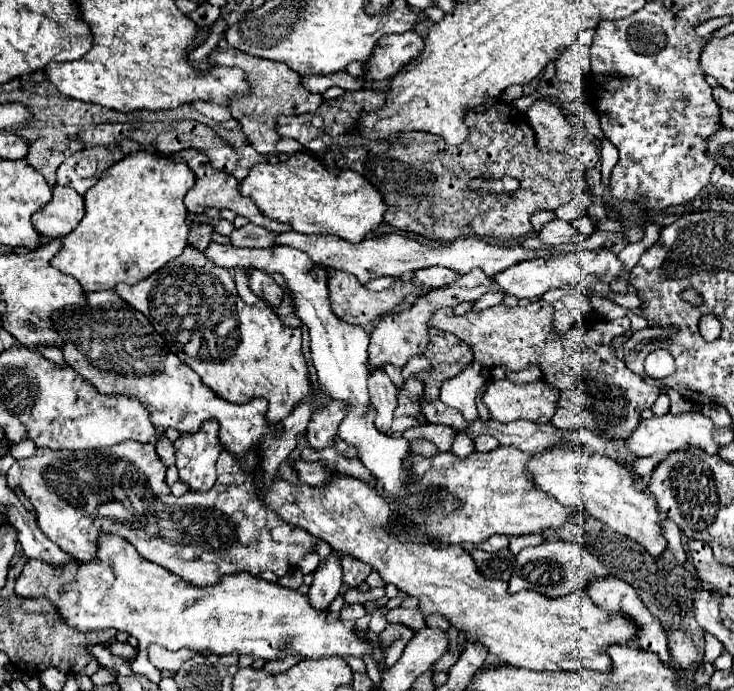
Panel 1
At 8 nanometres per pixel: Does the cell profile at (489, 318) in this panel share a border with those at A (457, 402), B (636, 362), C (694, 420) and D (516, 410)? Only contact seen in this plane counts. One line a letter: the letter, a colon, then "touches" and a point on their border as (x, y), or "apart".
A: touches (481, 363)
B: touches (634, 371)
C: touches (632, 431)
D: touches (558, 396)

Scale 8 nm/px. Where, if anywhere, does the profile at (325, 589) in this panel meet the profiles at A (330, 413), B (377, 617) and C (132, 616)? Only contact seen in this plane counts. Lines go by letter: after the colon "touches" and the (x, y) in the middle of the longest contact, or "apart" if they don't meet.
A: apart
B: apart
C: touches (312, 604)

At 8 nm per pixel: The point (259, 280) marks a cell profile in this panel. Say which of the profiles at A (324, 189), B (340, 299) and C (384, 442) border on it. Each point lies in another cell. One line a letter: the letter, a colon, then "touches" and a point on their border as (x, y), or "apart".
A: apart
B: apart
C: touches (261, 270)

